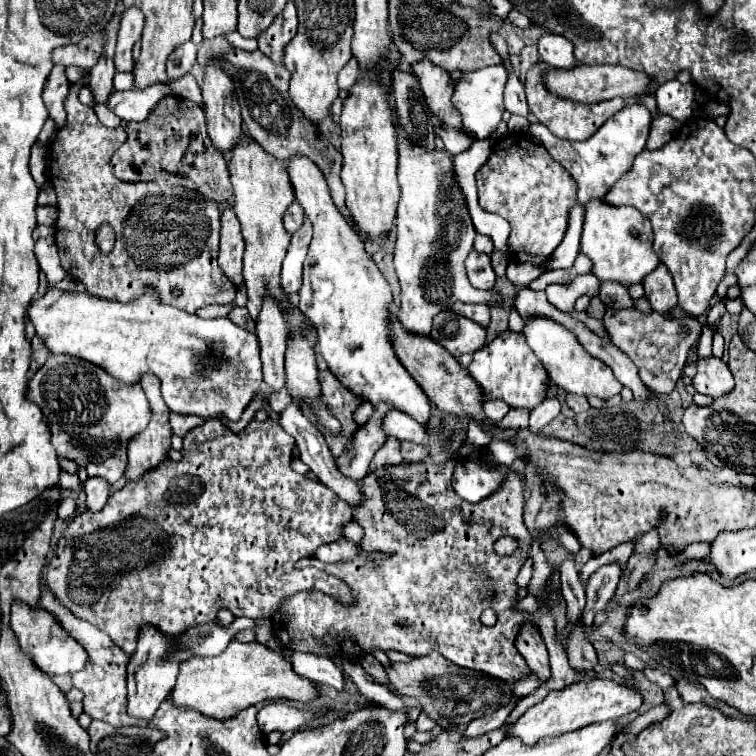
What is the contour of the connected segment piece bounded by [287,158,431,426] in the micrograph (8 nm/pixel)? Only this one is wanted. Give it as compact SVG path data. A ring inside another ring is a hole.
M293 158L287 164L287 172L289 172L291 184L293 184L297 202L303 206L307 218L313 224L313 240L309 246L309 254L305 258L303 286L299 290L299 310L303 310L303 318L305 318L303 330L313 330L317 334L315 352L325 358L329 370L337 376L337 380L347 390L355 392L355 396L359 396L371 404L387 402L393 408L419 420L419 424L427 426L429 408L431 408L429 398L417 386L417 382L407 374L407 370L403 368L399 358L393 354L395 352L393 344L391 344L391 318L393 316L389 310L393 298L391 298L389 284L377 270L371 256L365 252L363 240L359 236L355 236L357 232L345 222L341 212L335 208L335 204L329 196L329 190L327 190L327 182L325 182L323 174L319 172L319 168L307 158Z

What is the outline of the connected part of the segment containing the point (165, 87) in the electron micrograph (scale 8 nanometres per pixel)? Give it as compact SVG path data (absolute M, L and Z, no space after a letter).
M153 84L153 88L131 88L125 92L111 92L109 94L109 108L125 122L141 122L147 120L147 116L155 110L161 98L171 96L169 84Z

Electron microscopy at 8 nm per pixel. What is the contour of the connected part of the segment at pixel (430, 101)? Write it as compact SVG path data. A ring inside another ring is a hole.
M431 60L415 62L411 70L415 72L415 78L419 80L419 86L429 110L435 116L439 116L443 124L461 128L461 118L451 106L451 94L453 94L455 82L447 74L447 70L439 68L437 64L431 64Z

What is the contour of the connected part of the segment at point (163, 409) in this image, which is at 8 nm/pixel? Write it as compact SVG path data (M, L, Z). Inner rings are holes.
M143 374L139 384L151 406L151 422L127 446L129 456L129 464L125 470L127 480L137 480L143 472L161 464L171 448L171 434L173 434L169 426L169 408L165 406L159 392L159 378L155 374Z

